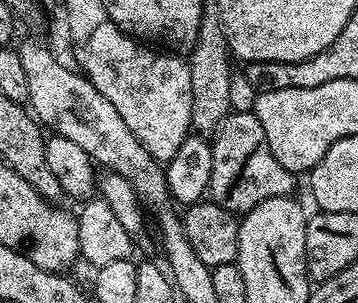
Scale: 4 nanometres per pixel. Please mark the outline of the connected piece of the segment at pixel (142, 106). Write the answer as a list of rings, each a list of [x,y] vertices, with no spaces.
[[[108,19],[93,30],[83,51],[81,66],[87,79],[113,104],[155,160],[170,161],[191,132],[192,82],[186,61],[135,40]]]

